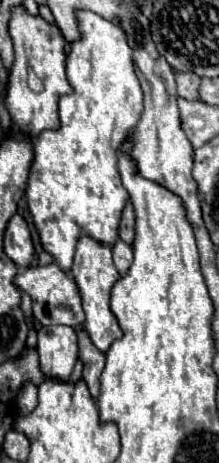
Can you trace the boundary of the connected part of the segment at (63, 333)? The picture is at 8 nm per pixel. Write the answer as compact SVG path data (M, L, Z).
M41 327L37 341L41 369L47 377L67 381L77 361L77 335L73 327Z

